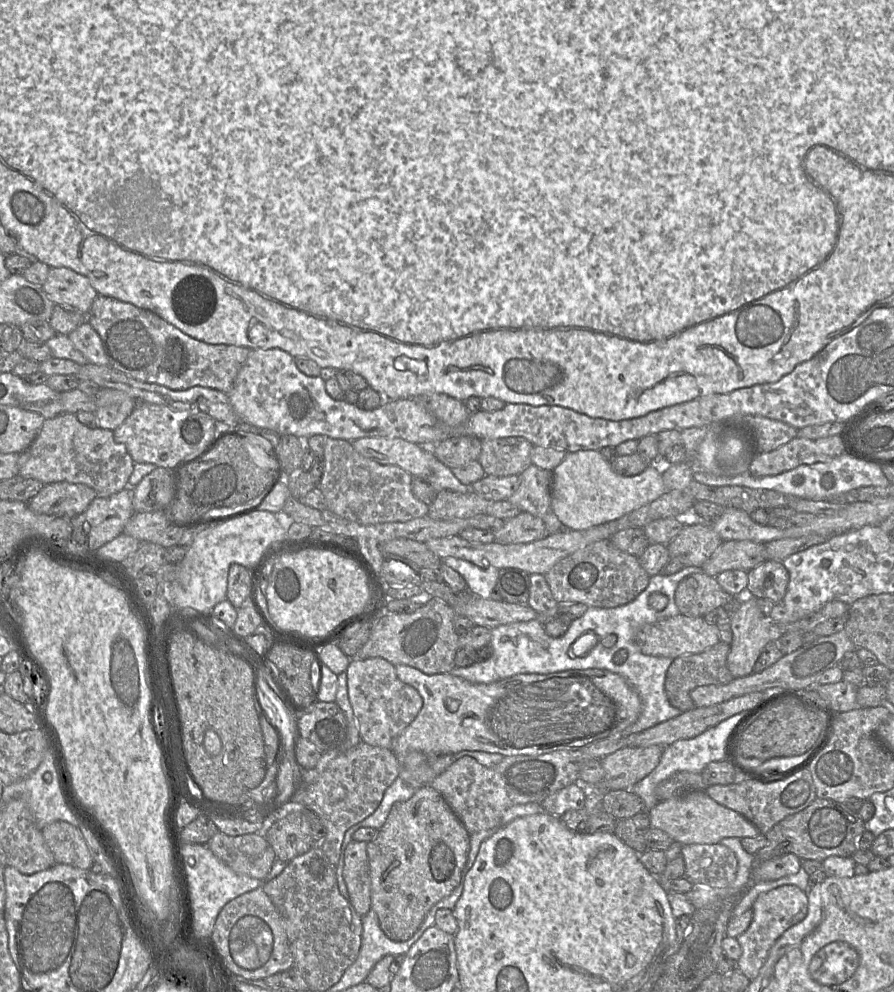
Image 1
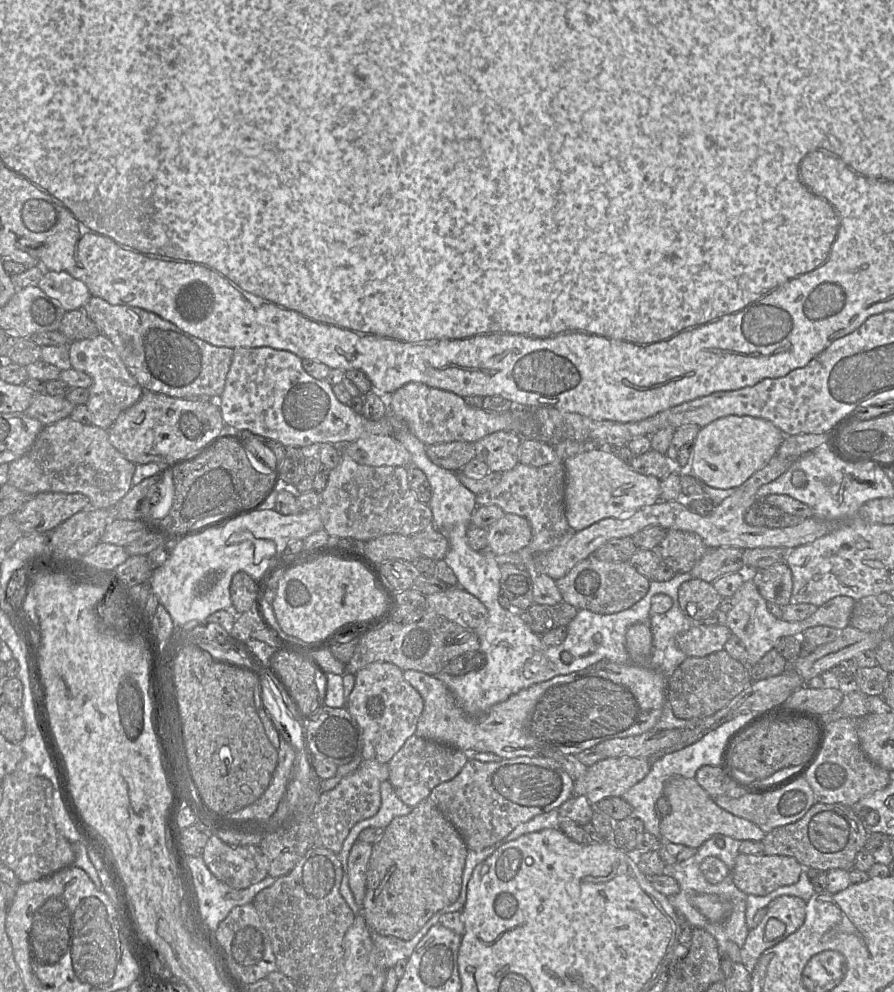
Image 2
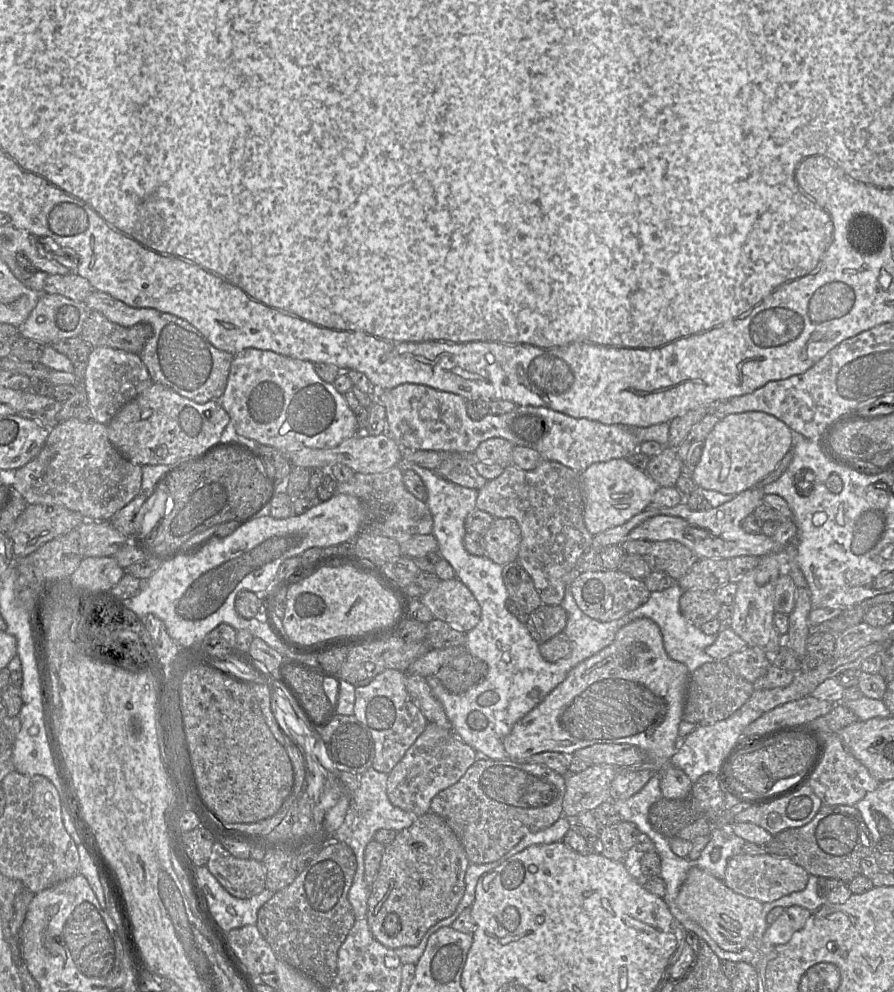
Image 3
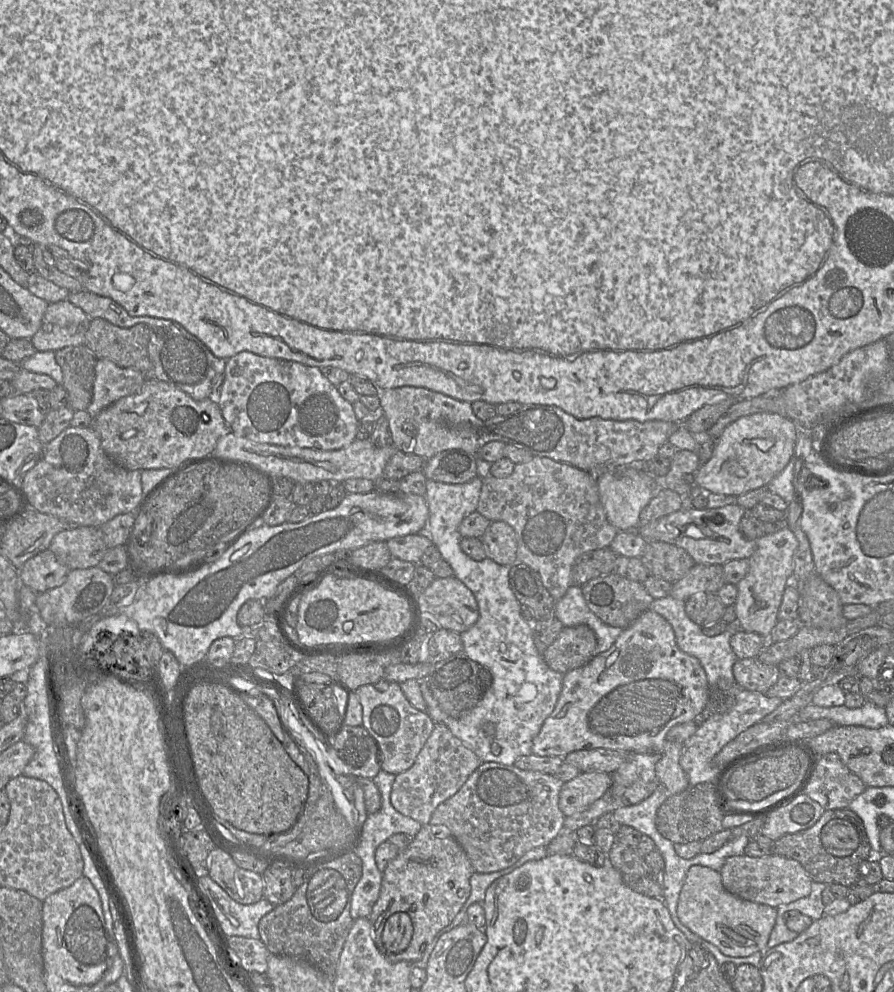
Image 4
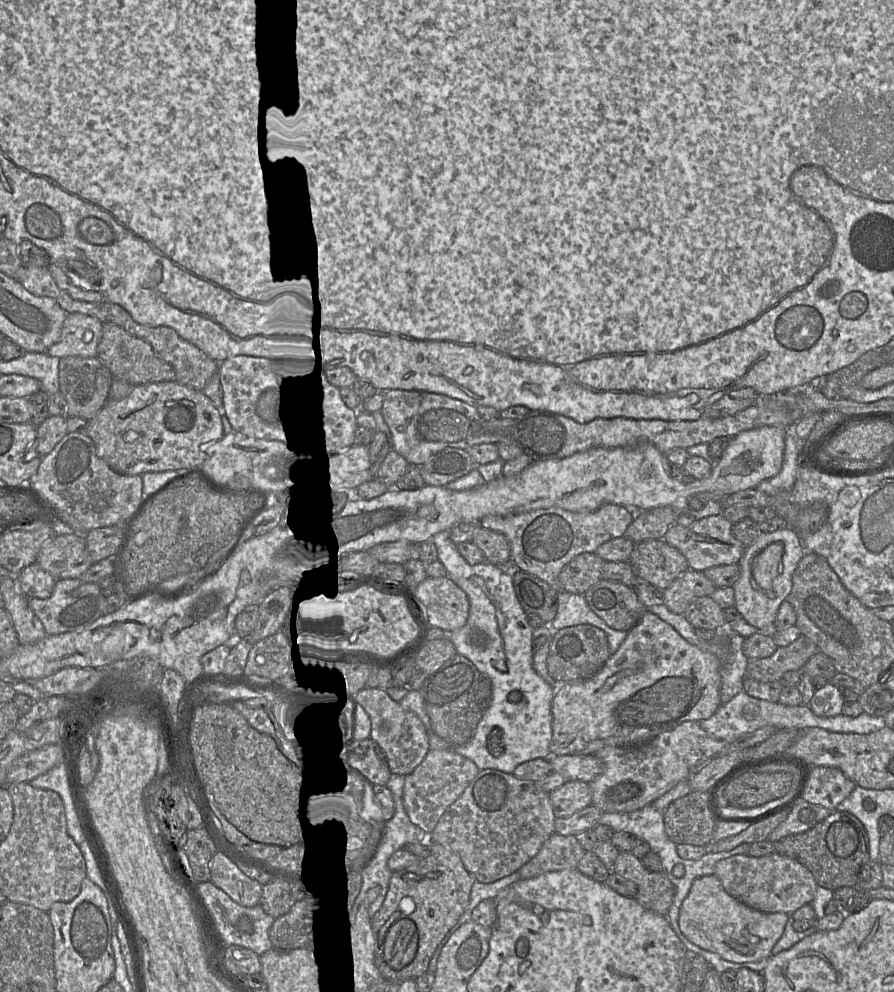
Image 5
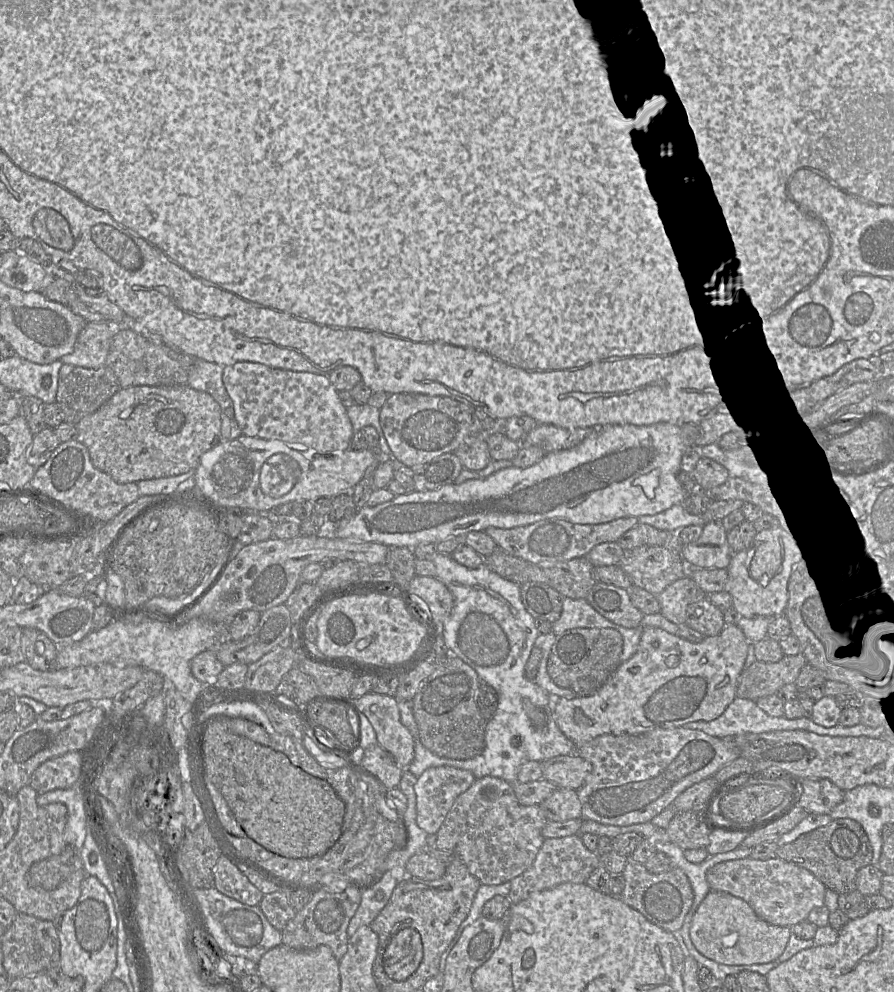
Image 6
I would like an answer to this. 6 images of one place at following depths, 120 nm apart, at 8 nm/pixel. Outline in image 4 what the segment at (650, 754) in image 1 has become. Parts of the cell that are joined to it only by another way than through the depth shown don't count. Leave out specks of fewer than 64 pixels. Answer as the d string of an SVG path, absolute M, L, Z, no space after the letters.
M583 772L565 782L559 794L559 808L565 817L575 815L600 799L611 787L611 774Z

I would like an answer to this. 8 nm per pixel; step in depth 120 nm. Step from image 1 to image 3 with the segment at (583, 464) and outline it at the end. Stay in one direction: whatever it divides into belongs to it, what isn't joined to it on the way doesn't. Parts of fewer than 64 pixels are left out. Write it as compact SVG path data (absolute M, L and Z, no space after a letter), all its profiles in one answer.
M626 458L592 464L580 475L584 497L584 523L593 536L620 526L644 511L650 506L660 487L646 471L635 467Z

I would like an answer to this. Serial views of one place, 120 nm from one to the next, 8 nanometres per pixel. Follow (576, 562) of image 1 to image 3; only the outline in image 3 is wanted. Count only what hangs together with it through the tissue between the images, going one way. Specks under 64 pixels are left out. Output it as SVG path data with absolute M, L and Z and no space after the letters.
M617 570L580 572L570 585L573 598L582 612L601 622L620 619L643 605L650 591L643 580Z

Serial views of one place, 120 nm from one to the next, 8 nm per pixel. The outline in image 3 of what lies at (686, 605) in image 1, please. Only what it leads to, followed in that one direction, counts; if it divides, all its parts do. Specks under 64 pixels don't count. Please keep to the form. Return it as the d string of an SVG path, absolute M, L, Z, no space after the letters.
M706 589L685 590L679 600L682 616L697 627L717 618L721 605L714 592Z

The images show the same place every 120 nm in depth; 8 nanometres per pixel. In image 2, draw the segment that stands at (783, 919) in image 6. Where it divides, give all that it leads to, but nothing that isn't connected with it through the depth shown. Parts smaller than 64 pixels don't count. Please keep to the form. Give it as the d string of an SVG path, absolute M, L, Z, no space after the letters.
M739 854L735 859L732 879L736 887L747 895L765 896L772 891L796 883L804 867L793 857L766 854Z

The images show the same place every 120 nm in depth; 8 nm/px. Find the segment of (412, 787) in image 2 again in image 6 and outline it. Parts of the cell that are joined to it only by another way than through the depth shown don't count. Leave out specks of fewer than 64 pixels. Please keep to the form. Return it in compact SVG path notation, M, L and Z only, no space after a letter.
M453 766L425 770L415 784L417 825L436 835L457 797L475 780L472 772Z

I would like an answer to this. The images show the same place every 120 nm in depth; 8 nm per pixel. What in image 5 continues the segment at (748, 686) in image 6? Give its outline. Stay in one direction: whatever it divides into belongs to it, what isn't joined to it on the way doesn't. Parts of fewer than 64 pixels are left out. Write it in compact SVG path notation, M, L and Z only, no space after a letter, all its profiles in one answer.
M801 634L789 645L778 647L770 657L749 659L746 677L761 682L781 681L788 671L802 671L809 658L816 652L816 644Z

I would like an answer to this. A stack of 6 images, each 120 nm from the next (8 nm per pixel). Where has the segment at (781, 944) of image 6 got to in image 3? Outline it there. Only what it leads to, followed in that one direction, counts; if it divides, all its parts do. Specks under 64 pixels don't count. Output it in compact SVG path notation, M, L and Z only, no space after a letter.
M697 867L688 871L677 896L677 905L705 929L722 949L730 952L738 952L746 947L763 909L763 903L759 900L734 892L724 881Z

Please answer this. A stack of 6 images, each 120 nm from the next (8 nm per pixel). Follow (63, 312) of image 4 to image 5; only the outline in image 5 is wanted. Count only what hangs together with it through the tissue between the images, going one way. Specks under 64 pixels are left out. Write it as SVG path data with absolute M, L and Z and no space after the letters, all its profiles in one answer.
M67 313L59 340L46 353L58 358L66 356L95 357L102 336L98 318L82 313Z

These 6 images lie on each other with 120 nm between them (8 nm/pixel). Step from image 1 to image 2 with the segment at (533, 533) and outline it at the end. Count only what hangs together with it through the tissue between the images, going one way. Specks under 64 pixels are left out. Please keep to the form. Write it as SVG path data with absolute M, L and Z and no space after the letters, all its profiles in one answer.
M505 514L488 529L488 550L495 555L519 552L531 541L528 520L516 514Z

